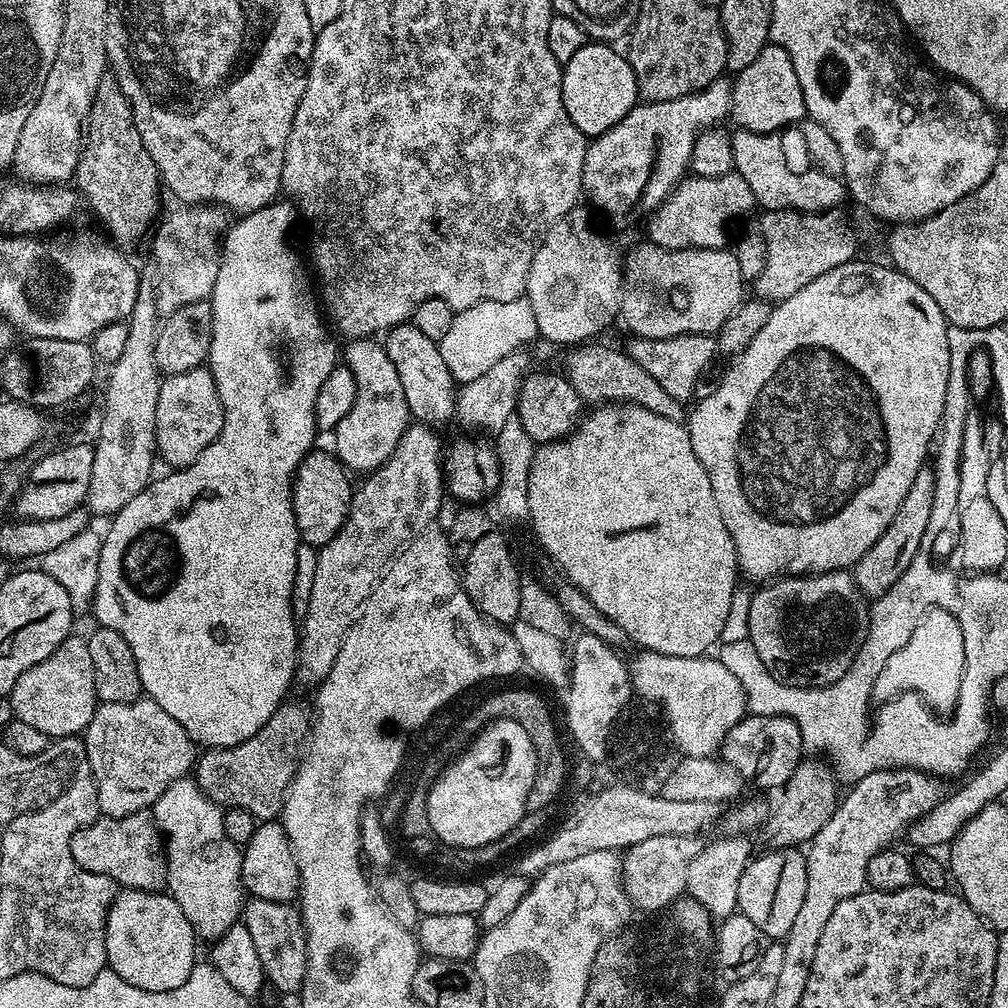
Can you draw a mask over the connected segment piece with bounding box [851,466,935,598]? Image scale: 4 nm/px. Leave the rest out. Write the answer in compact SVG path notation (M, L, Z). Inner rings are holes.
M920 468L918 474L914 474L910 490L906 490L906 498L902 498L902 506L898 506L898 514L894 514L890 526L882 530L882 538L878 538L878 542L874 542L874 546L870 546L870 550L866 550L866 554L862 554L862 558L858 558L851 569L854 582L864 597L875 598L886 594L886 590L890 590L890 586L894 586L894 582L906 574L910 562L914 562L914 558L922 552L930 532L928 527L934 523L934 486L934 468Z

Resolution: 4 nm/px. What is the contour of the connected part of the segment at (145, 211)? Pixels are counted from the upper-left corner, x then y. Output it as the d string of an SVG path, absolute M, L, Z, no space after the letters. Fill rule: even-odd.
M111 74L104 75L98 82L98 90L94 94L94 102L91 103L85 124L85 143L73 179L77 191L86 196L89 204L96 208L97 216L106 224L113 245L121 250L134 247L145 234L150 222L157 219L158 188L160 190L158 168L144 147L131 106L126 102L126 94L122 94L122 86L118 86L115 76Z

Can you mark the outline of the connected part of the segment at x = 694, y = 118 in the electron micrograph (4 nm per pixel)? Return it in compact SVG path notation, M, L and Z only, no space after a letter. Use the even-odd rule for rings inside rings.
M721 78L710 82L703 92L691 92L689 96L679 96L673 100L649 100L637 103L635 108L610 130L595 137L586 150L586 158L582 166L582 192L592 199L591 207L600 208L600 212L612 224L620 224L632 212L632 207L642 196L646 199L663 201L674 187L683 180L689 171L691 151L700 133L715 129L719 120L728 120L732 111L732 80Z

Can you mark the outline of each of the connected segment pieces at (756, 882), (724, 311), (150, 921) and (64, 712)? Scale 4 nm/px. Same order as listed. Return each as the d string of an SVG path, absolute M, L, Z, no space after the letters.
M799 847L778 848L763 854L765 856L757 855L748 861L742 882L738 882L738 910L750 918L758 930L762 930L765 938L783 938L790 926L794 926L794 917L802 906L802 898L806 898L808 858Z
M643 242L629 254L628 260L623 261L622 271L624 274L624 296L620 299L620 316L622 317L622 324L629 328L629 333L632 336L641 336L642 338L674 338L682 334L702 334L703 336L715 334L719 332L720 328L726 322L726 318L730 318L730 314L734 314L734 310L738 305L744 303L746 293L746 281L742 270L738 266L738 258L735 251L729 250L727 247L718 249L702 249L702 248L688 248L688 249L664 249L659 248L656 244Z
M137 888L117 891L106 918L106 954L108 968L118 974L118 978L147 992L174 990L182 986L186 978L190 978L190 970L198 962L196 944L198 945L196 931L190 926L186 914L182 914L182 906L178 906L171 894L163 891L140 892Z
M73 634L64 640L50 654L50 658L42 658L38 666L30 666L18 682L14 682L10 693L12 701L13 717L22 722L27 722L29 726L34 726L37 730L42 730L49 738L59 738L61 736L75 736L83 733L88 724L94 718L98 701L94 690L94 665L90 662L90 646L83 635Z

